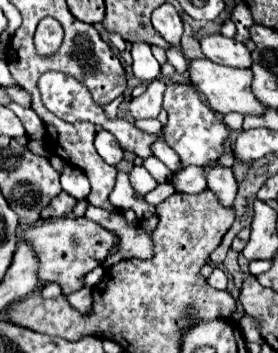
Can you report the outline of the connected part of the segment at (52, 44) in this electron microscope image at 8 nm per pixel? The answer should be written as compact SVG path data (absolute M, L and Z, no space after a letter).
M54 18L40 20L34 34L34 44L40 56L52 56L62 44L62 26Z

